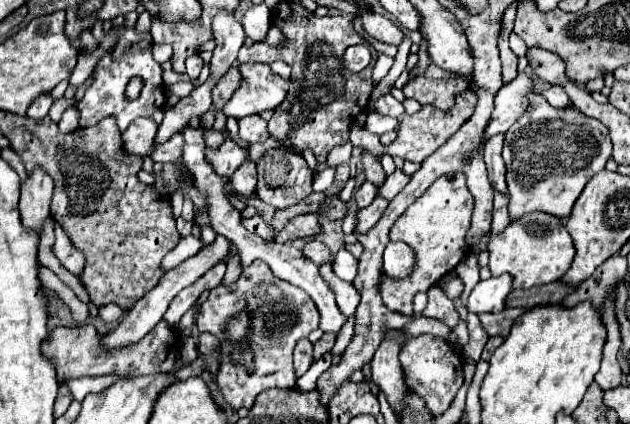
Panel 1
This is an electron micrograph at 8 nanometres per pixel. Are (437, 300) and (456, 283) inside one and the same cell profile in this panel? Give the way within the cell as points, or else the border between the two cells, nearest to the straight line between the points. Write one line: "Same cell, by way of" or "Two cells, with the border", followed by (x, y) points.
Two cells, with the border (437, 285), (440, 288), (442, 288), (442, 290), (446, 293), (446, 296), (448, 296), (448, 298), (451, 298), (453, 301)

